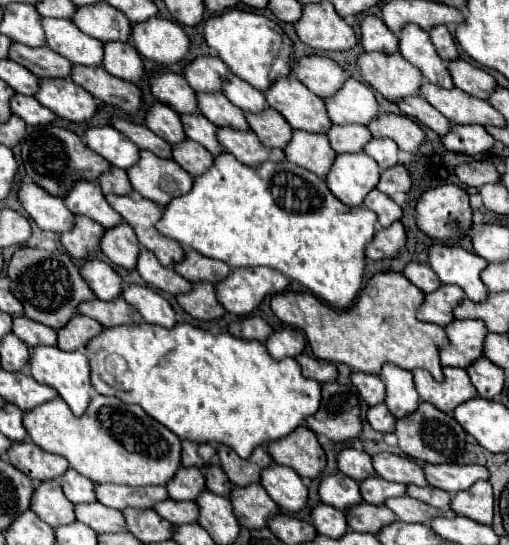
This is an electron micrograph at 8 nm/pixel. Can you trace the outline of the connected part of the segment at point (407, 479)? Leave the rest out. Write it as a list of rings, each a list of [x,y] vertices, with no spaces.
[[[376,453],[376,455],[372,455],[372,465],[374,465],[374,471],[386,481],[396,481],[396,483],[404,483],[404,485],[414,483],[418,487],[426,485],[422,467],[416,465],[408,457],[394,455],[394,453]]]

